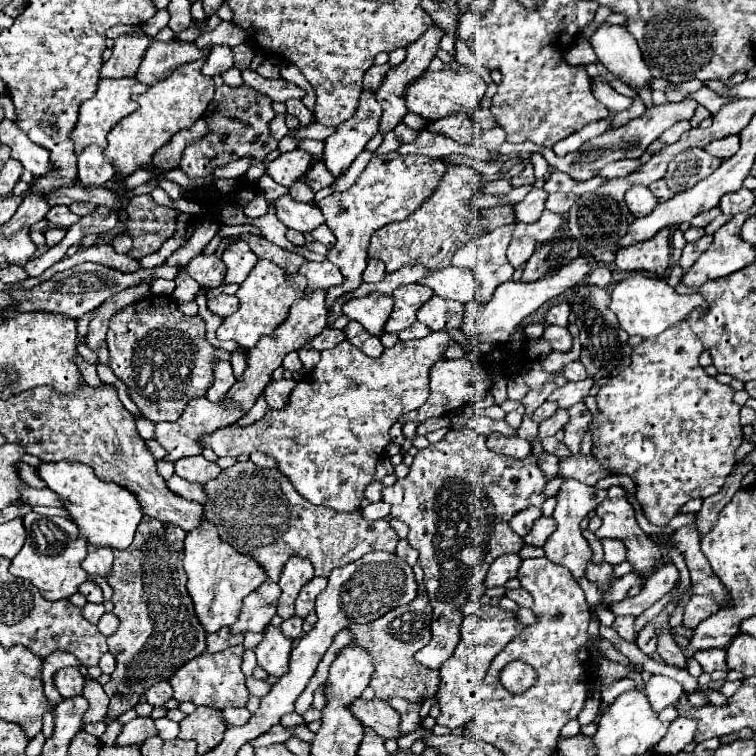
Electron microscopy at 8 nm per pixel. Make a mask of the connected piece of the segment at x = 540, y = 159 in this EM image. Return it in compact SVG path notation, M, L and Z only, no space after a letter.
M534 152L534 154L530 156L530 162L532 162L535 174L539 175L539 179L543 178L546 174L548 174L550 166L548 165L546 158L544 158L542 154Z

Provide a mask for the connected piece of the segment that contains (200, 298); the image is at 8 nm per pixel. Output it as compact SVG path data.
M200 290L198 292L198 296L196 296L196 302L198 302L198 306L200 306L200 310L198 314L204 319L206 323L206 338L208 342L217 348L222 348L229 352L234 352L238 350L238 344L234 341L234 343L225 343L216 338L216 330L222 324L223 318L219 316L214 316L207 308L206 304L206 294Z

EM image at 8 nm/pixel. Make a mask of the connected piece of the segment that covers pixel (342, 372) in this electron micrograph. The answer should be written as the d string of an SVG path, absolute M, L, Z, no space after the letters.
M430 332L426 338L420 338L420 340L406 340L406 342L398 340L398 344L396 344L394 348L390 348L390 350L384 350L382 356L370 358L370 356L366 356L364 352L360 352L358 348L354 348L354 344L350 344L348 340L344 340L344 342L340 342L338 346L334 346L332 350L324 350L324 352L322 352L322 358L320 358L318 366L294 388L294 392L290 394L290 402L288 402L286 408L282 408L282 410L268 410L264 418L246 427L224 426L224 428L218 428L218 432L202 438L202 444L204 444L204 448L212 448L212 450L216 452L216 456L234 456L234 458L240 456L240 454L252 454L252 452L256 452L256 450L262 450L264 454L272 456L272 458L278 462L278 470L280 470L282 474L286 474L286 478L292 482L292 486L294 486L310 504L322 504L322 506L334 508L334 510L338 510L338 512L354 512L354 510L360 510L360 502L364 500L364 490L366 490L366 486L374 480L376 462L378 462L380 454L384 452L384 448L386 448L388 442L390 442L388 432L390 432L392 424L398 420L398 416L402 416L402 414L406 414L406 412L410 412L410 410L420 408L420 406L428 400L428 372L430 372L432 364L436 364L438 360L444 358L446 348L452 346L454 342L456 342L456 340L454 340L448 332Z

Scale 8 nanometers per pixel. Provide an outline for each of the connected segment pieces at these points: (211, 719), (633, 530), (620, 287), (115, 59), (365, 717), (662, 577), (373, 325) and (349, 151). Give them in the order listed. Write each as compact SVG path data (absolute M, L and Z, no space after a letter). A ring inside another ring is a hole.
M196 706L192 714L188 714L180 722L180 738L182 740L196 740L198 754L206 754L214 746L222 742L224 736L224 722L222 712L208 706Z
M626 496L606 498L596 514L602 520L602 526L594 532L600 539L616 538L622 540L628 548L628 562L632 562L634 572L646 572L658 562L658 546L652 538L638 526L632 504Z
M634 272L632 276L618 282L616 288L612 290L612 302L610 302L610 310L618 316L620 328L626 330L630 336L636 334L636 336L642 336L642 338L658 336L668 326L672 326L680 320L686 320L686 316L694 308L706 308L706 302L700 294L682 296L672 286L668 286L664 282L664 278L644 276L642 272Z
M132 32L126 36L118 36L114 40L110 60L102 64L100 78L134 76L138 72L140 60L142 60L148 44L150 44L150 38L144 32Z
M354 700L350 704L350 712L354 718L358 718L364 726L374 728L382 738L400 738L402 732L398 728L400 714L386 702L386 700Z
M668 564L660 568L658 572L654 572L644 582L644 588L640 590L640 594L636 594L634 598L624 598L618 604L610 604L608 610L614 612L614 616L624 616L624 614L638 616L646 608L650 608L654 602L658 602L664 594L668 594L672 586L676 584L676 580L678 580L678 570L672 564Z
M370 294L364 298L352 298L344 304L344 314L348 310L348 318L360 322L370 334L382 336L384 324L394 308L392 296L384 294Z
M364 90L356 114L346 120L346 124L340 124L338 132L326 138L324 162L334 178L342 176L350 168L350 164L364 150L368 140L378 132L380 116L382 108L374 100L374 92Z

